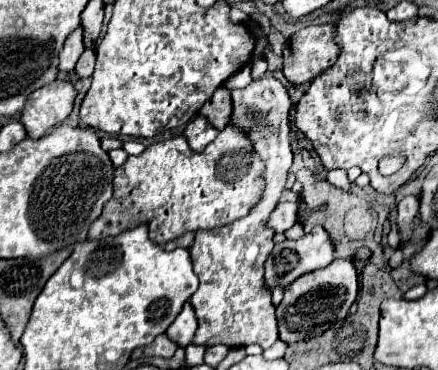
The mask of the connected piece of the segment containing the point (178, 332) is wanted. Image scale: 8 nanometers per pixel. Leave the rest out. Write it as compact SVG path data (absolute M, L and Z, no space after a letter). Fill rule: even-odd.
M185 302L181 314L179 314L179 316L175 318L175 322L169 326L167 336L169 336L173 342L177 342L177 344L181 344L181 346L185 348L185 346L191 344L191 338L193 338L195 330L197 330L195 310L193 310L191 302Z

